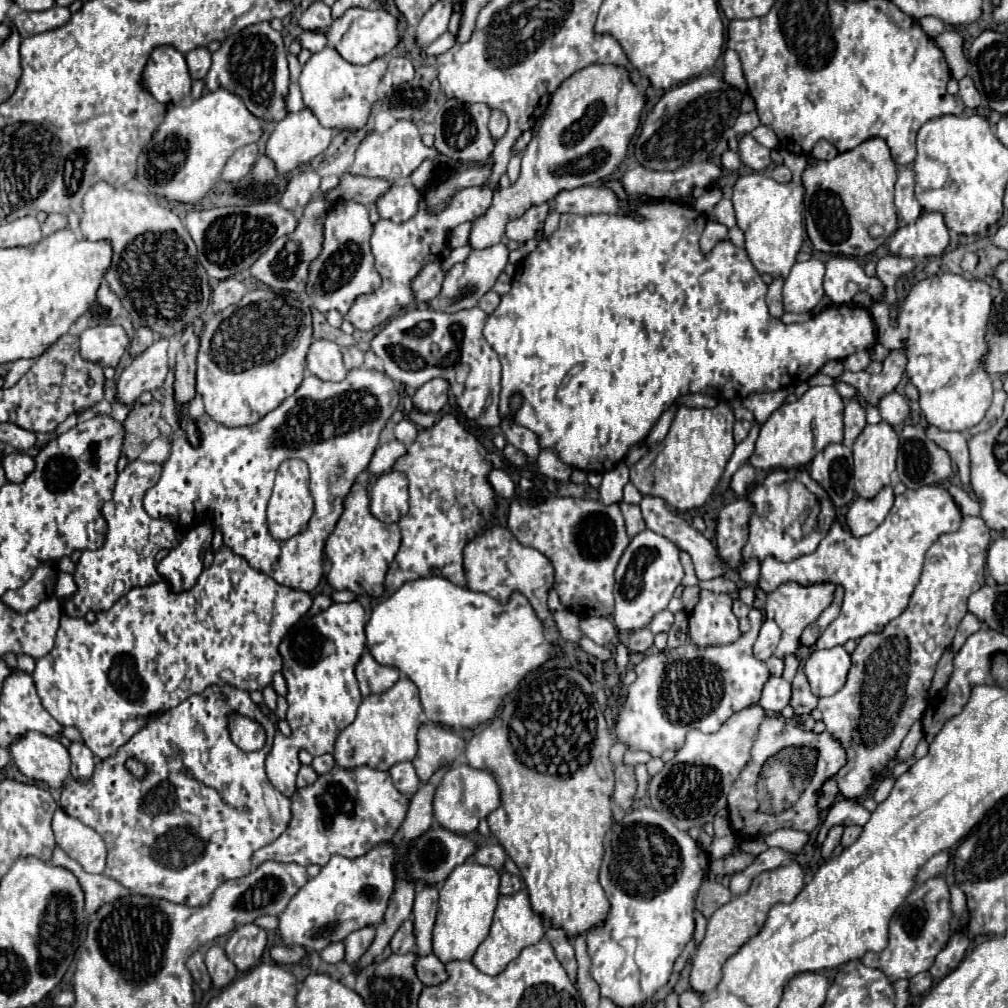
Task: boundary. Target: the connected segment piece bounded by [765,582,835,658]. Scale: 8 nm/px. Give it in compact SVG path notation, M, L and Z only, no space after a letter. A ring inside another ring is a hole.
M787 582L787 584L781 584L775 592L771 592L767 596L767 606L765 606L765 614L769 618L773 618L779 628L783 630L783 636L775 650L775 656L777 658L785 658L787 654L795 654L797 648L799 648L799 636L801 632L819 618L819 614L831 604L833 600L833 590L835 586L833 584L815 584L815 586L799 586L795 582Z

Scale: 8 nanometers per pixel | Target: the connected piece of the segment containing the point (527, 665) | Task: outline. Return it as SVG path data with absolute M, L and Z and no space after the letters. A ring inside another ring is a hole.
M443 576L405 582L395 594L373 608L365 632L367 648L373 658L379 664L401 670L417 684L427 720L453 730L475 728L495 718L503 698L513 692L529 672L543 666L549 658L563 654L559 646L545 638L543 622L537 618L529 600L521 592L513 592L503 604L487 594L455 586Z

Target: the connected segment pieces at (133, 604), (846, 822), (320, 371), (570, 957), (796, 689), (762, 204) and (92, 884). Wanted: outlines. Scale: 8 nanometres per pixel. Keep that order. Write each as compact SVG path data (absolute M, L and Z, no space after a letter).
M221 546L217 552L215 552L215 560L213 564L203 570L203 574L199 576L199 582L189 590L189 592L183 592L183 594L173 594L169 590L169 586L165 582L157 582L153 586L145 586L145 588L133 588L131 592L127 592L125 596L121 596L113 608L109 608L107 612L101 612L97 614L97 620L93 624L85 622L85 618L69 618L69 616L63 616L61 618L61 626L59 626L59 632L57 632L57 638L55 638L55 646L53 650L39 658L37 660L37 666L35 666L35 672L33 672L33 680L35 680L35 688L37 688L37 694L43 702L43 706L47 708L47 712L63 726L75 726L81 736L83 736L83 742L91 748L91 752L99 758L99 760L105 760L109 758L111 754L115 754L115 750L119 746L123 746L133 734L137 734L147 718L151 718L153 714L161 714L161 712L167 712L169 708L177 706L179 702L183 702L185 698L189 698L191 694L201 694L207 686L211 684L217 684L217 686L223 686L223 684L231 684L235 688L241 688L241 690L247 690L247 692L253 692L253 690L263 690L265 686L271 684L273 680L273 674L281 670L281 656L277 652L277 646L279 642L283 640L283 636L287 634L287 630L301 618L307 614L307 610L311 608L313 604L313 598L309 592L301 592L301 590L293 590L293 588L287 588L287 586L281 586L277 584L273 578L265 576L265 574L259 574L257 570L253 570L245 558L233 554L227 546Z
M839 800L835 802L829 812L827 812L827 818L823 820L819 832L817 832L817 840L815 840L815 846L821 846L823 840L825 840L825 834L829 832L831 826L835 824L843 824L843 826L851 826L851 824L859 824L863 826L867 820L869 820L869 812L855 800Z
M315 340L307 354L307 372L325 382L341 382L347 376L341 348L329 340Z
M549 928L545 932L545 938L551 942L559 962L563 964L563 968L567 970L567 976L571 978L571 982L575 984L577 980L577 962L575 962L575 952L573 952L573 944L567 940L567 936L563 934L563 930L555 930L555 928Z
M799 670L793 680L793 694L791 694L789 704L797 716L807 716L817 706L817 696L811 694L811 688L809 688L809 682L807 682L807 676L803 674L803 670Z
M795 154L795 162L791 162L793 180L789 184L779 184L765 174L753 172L741 176L733 186L733 208L737 226L745 234L745 252L761 274L771 274L773 278L785 278L791 266L797 260L797 254L803 244L803 184L801 174L807 166L807 158Z
M55 846L51 862L55 866L63 866L63 868L71 870L77 876L77 880L79 880L83 892L85 892L85 910L89 914L97 912L99 906L103 906L107 902L115 902L115 898L123 898L123 894L129 894L129 890L125 886L121 886L119 882L115 882L113 878L109 878L105 874L89 874L89 872L85 872L59 846Z

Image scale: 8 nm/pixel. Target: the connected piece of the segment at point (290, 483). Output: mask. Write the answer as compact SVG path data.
M285 460L275 478L273 494L267 506L269 532L273 538L291 538L307 528L307 522L313 514L313 498L309 494L309 470L303 460Z

